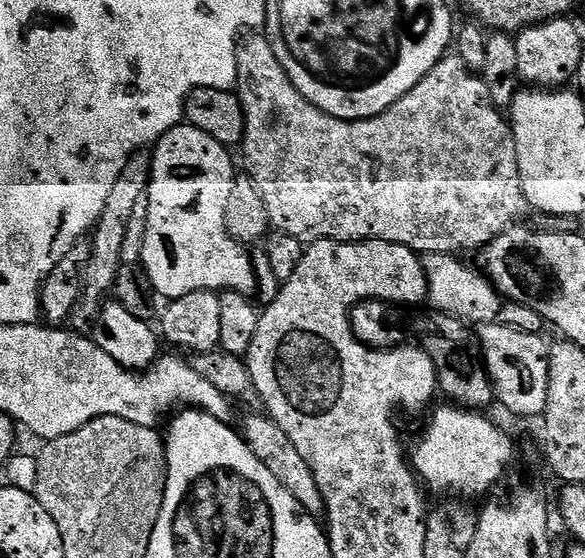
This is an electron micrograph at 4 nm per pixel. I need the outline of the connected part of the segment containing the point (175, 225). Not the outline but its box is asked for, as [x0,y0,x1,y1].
[141,125,280,305]

